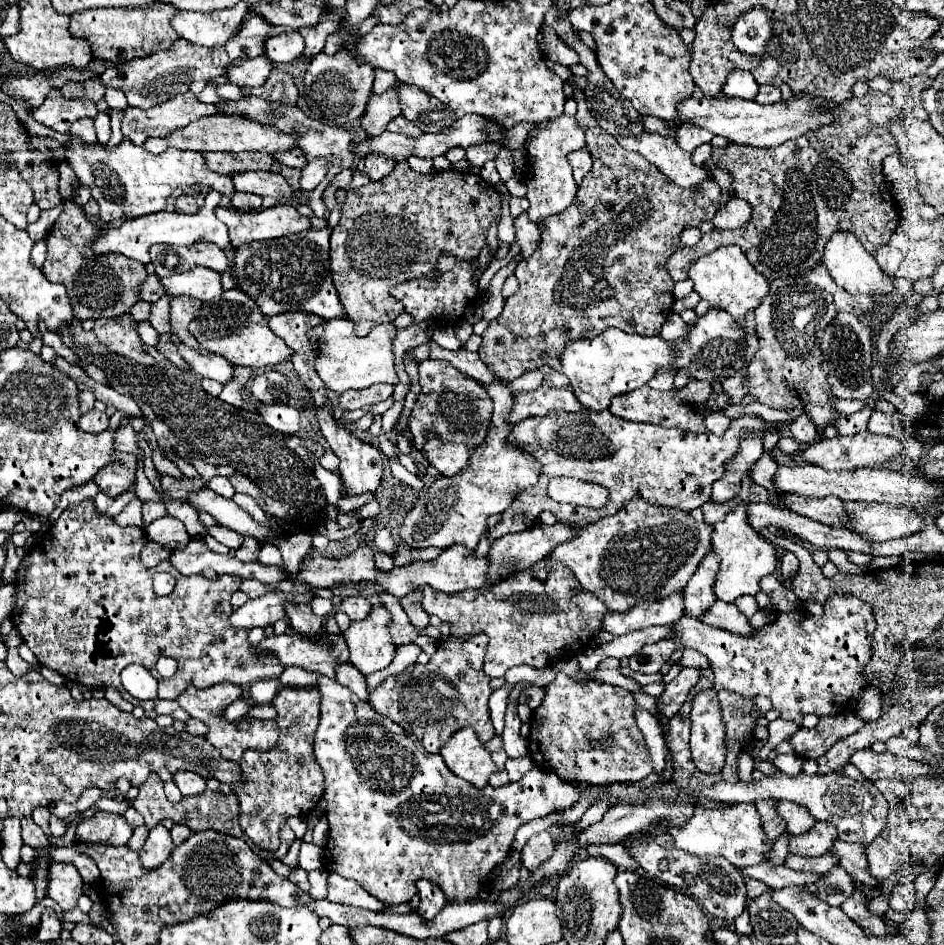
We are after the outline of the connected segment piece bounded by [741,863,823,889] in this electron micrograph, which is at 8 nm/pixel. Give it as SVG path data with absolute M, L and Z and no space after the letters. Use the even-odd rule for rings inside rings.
M759 863L753 867L745 867L745 869L741 869L741 873L763 881L771 889L807 885L807 883L815 883L815 881L823 879L823 875L807 875L805 871L791 871L783 865L771 865L771 863Z

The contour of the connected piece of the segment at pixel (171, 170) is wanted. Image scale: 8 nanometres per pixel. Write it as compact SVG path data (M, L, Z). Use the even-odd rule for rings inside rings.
M73 137L65 143L65 155L71 169L77 173L77 179L91 189L93 199L99 203L99 217L103 223L111 223L117 219L129 221L135 217L165 211L167 199L177 187L201 185L219 191L227 199L231 199L231 195L235 193L231 177L211 171L205 163L203 153L195 151L167 149L161 155L151 155L143 147L137 147L127 139L117 149L107 151L107 147L101 143L91 145L81 141L79 137Z

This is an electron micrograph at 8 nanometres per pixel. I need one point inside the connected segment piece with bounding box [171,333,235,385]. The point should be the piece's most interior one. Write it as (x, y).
(211, 366)

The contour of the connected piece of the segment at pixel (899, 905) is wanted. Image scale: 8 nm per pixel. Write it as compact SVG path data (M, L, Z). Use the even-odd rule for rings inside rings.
M911 881L895 885L889 895L889 907L893 911L907 911L915 907L915 885Z

